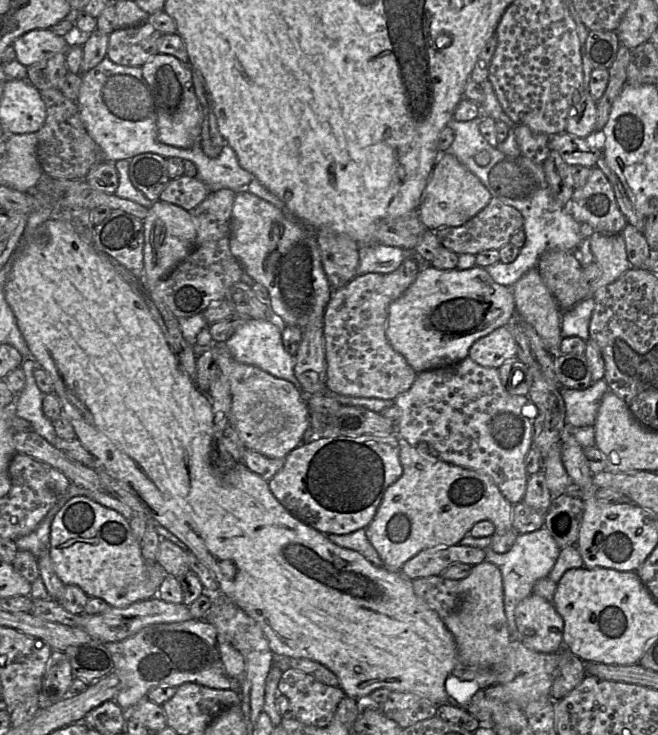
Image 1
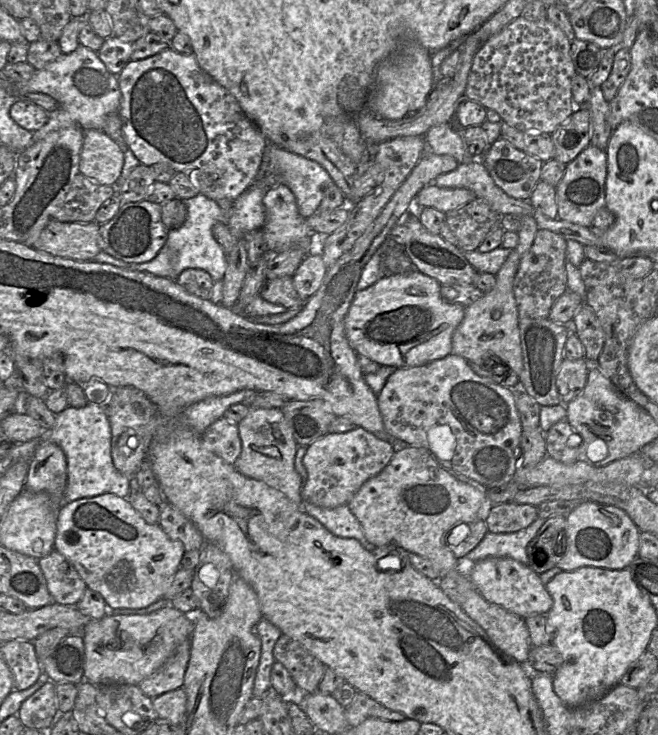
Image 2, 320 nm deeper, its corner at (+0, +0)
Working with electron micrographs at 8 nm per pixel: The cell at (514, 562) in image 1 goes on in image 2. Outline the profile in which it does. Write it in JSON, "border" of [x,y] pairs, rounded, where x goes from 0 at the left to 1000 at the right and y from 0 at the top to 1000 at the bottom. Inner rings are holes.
{"border":[[[816,703],[802,717],[787,724],[748,725],[742,722],[733,736],[708,758],[720,766],[745,758],[774,758],[801,767],[801,741],[828,707]]]}

